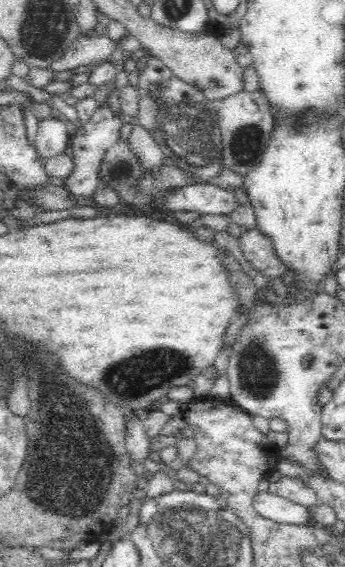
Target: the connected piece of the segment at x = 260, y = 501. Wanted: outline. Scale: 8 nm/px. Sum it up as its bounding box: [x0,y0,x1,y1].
[252,491,310,525]

